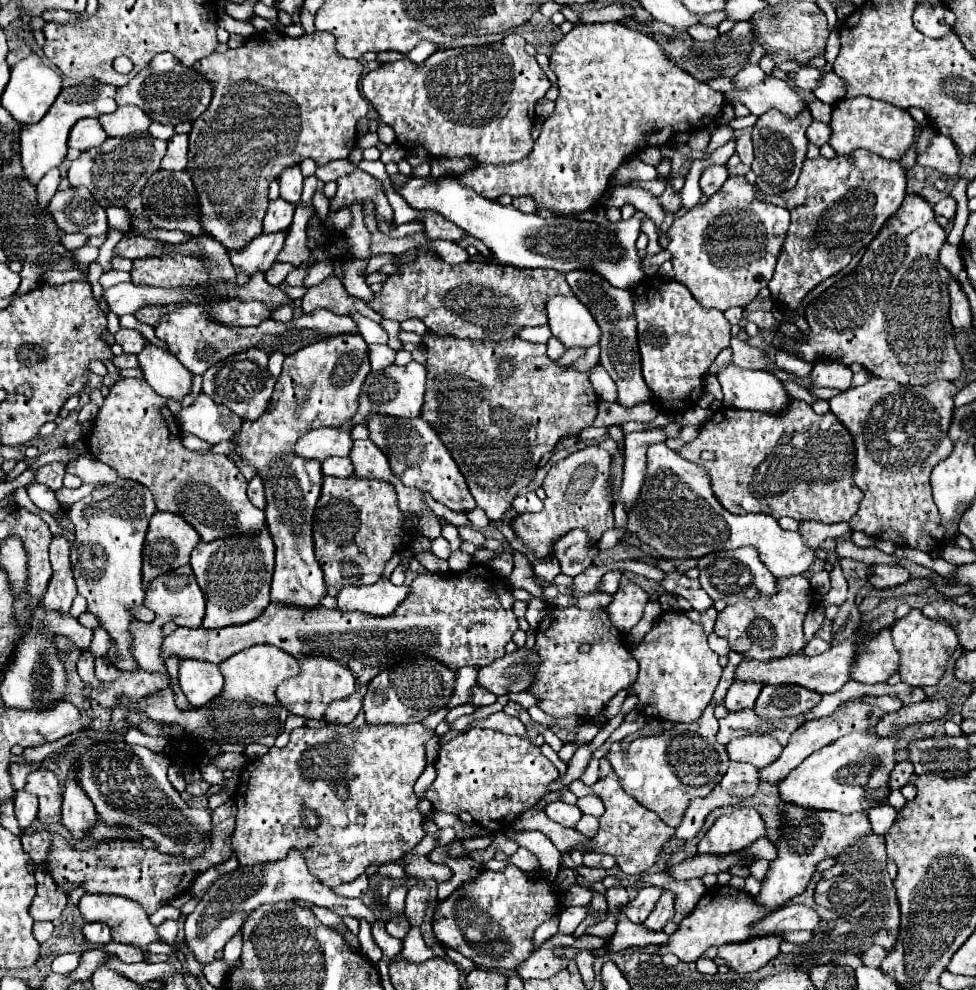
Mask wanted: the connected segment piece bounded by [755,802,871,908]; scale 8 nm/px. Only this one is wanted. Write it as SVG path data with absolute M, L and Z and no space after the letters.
M781 802L781 838L777 840L777 858L769 864L769 872L765 880L761 882L761 892L757 894L757 902L763 902L765 906L785 906L791 898L801 894L817 864L825 858L837 858L853 848L853 844L865 836L871 834L871 822L867 814L851 814L843 816L839 812L831 810L813 810L813 808L801 808L797 804Z

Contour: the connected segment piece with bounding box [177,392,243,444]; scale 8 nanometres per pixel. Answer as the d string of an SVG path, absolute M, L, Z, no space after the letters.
M199 394L189 408L181 408L177 414L177 422L183 432L195 434L197 438L219 444L223 440L231 440L239 430L243 420L225 406L213 402L207 394Z

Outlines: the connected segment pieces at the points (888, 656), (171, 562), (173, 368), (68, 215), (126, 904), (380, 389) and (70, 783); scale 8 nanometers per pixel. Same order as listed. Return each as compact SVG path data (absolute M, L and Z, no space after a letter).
M887 630L887 634L879 634L879 638L867 642L867 650L863 650L863 658L859 658L859 666L855 666L851 678L863 684L887 682L899 670L899 662L901 656L893 646L891 630Z
M155 512L147 530L145 548L143 548L143 584L153 582L157 576L169 572L171 568L179 568L189 564L191 550L199 544L199 534L189 526L183 518L169 512Z
M147 342L137 354L137 360L145 380L157 394L173 400L183 400L183 396L189 394L193 374L189 374L165 348Z
M83 188L59 190L49 202L49 212L63 232L99 236L109 230L105 210L91 192Z
M85 894L81 900L79 900L79 910L81 910L81 916L87 920L87 922L103 922L111 928L111 936L115 942L121 942L121 944L131 944L131 946L137 946L143 950L143 954L147 954L147 946L151 942L163 942L161 936L157 934L157 928L149 922L149 916L147 912L143 910L143 906L135 904L133 900L127 900L123 896L105 896L105 894Z
M409 362L407 366L391 364L385 370L371 372L363 382L363 390L359 396L359 410L351 418L351 424L353 426L361 424L363 418L371 412L397 416L397 418L417 418L421 414L423 402L425 402L425 380L427 380L427 370L425 370L425 366L421 366L417 362Z
M73 762L67 778L65 778L65 792L63 792L63 824L69 828L73 838L83 838L89 828L97 822L95 806L91 804L91 798L81 790L79 784L79 762Z

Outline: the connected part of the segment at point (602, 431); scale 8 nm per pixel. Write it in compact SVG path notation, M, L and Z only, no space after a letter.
M589 427L584 429L579 435L579 440L582 442L586 442L592 439L596 439L604 436L608 433L608 427Z

